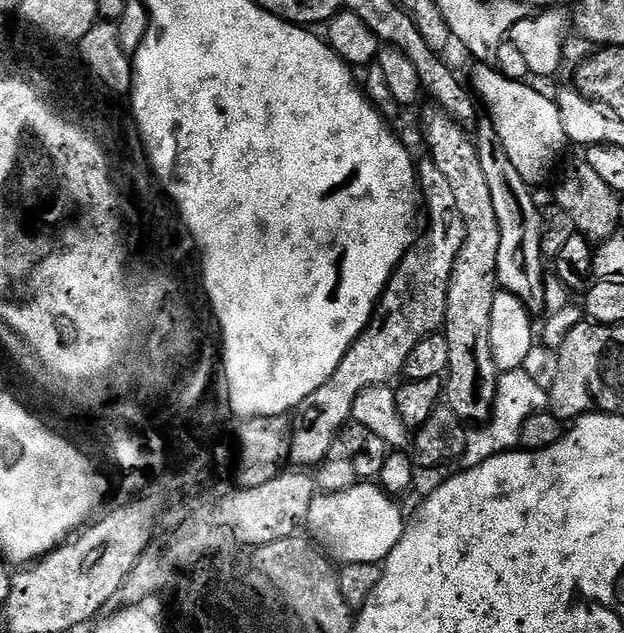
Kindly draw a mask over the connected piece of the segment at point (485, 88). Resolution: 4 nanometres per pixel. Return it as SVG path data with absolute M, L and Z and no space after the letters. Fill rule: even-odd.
M479 62L471 72L470 87L474 95L487 107L489 123L497 130L505 154L521 170L527 168L551 168L559 160L559 155L569 145L565 126L561 122L559 105L543 92L530 88L530 83L521 80L510 80L500 74L498 67L487 62Z

